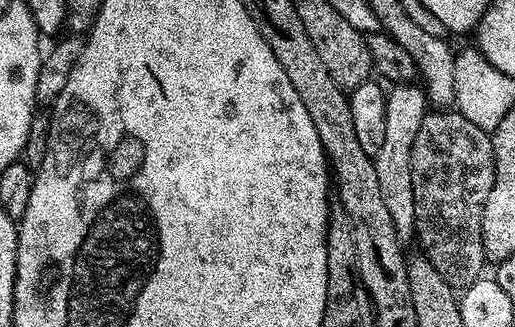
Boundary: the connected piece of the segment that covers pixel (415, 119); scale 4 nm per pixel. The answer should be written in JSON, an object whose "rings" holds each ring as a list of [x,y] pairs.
{"rings":[[[399,83],[386,94],[385,136],[379,153],[374,157],[380,192],[384,198],[396,233],[400,240],[408,241],[416,234],[414,223],[414,187],[411,185],[411,148],[420,124],[427,116],[428,98],[424,90],[415,83]]]}

